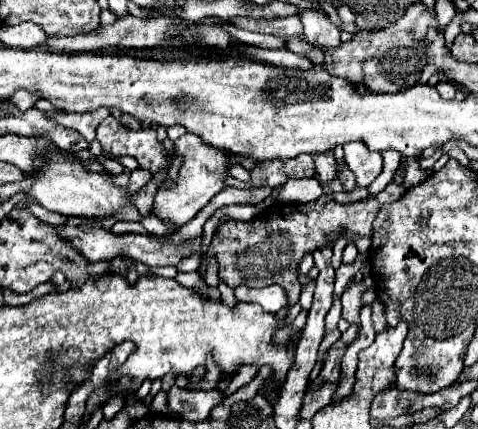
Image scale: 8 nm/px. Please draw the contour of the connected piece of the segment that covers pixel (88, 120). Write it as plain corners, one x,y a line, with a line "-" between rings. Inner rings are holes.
101,107
97,111
87,111
87,113
67,113
67,111
49,111
47,117
57,121
59,125
77,129
89,143
95,139
95,131
99,123
109,115
109,109

